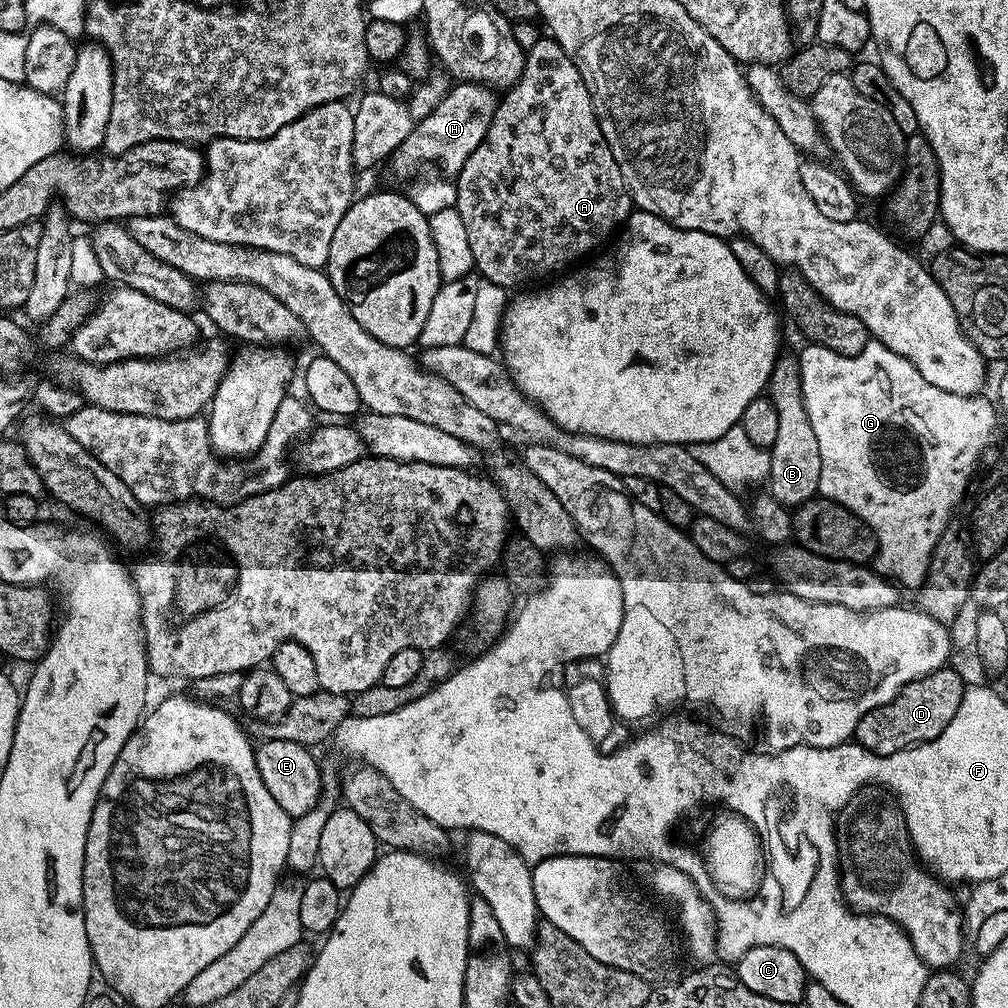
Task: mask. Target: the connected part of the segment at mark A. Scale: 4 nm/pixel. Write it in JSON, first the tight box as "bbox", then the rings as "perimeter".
{"bbox":[454,38,634,290],"perimeter":[[[542,38],[527,48],[518,82],[503,93],[486,138],[466,158],[466,166],[462,166],[454,183],[454,207],[462,214],[466,235],[470,237],[475,271],[506,290],[575,265],[579,256],[598,247],[608,235],[611,237],[634,211],[622,170],[618,170],[618,162],[614,162],[614,154],[600,129],[590,90],[566,50],[551,38]]]}

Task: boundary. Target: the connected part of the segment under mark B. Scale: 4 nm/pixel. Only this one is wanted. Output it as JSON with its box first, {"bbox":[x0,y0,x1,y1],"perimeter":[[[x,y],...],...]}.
{"bbox":[766,355,822,510],"perimeter":[[[781,355],[777,360],[772,377],[768,379],[766,389],[768,399],[774,402],[778,410],[778,438],[766,460],[767,491],[778,503],[789,510],[795,510],[801,504],[813,499],[820,491],[822,474],[822,454],[818,454],[818,438],[814,438],[814,426],[806,414],[800,385],[800,362],[795,355]]]}

